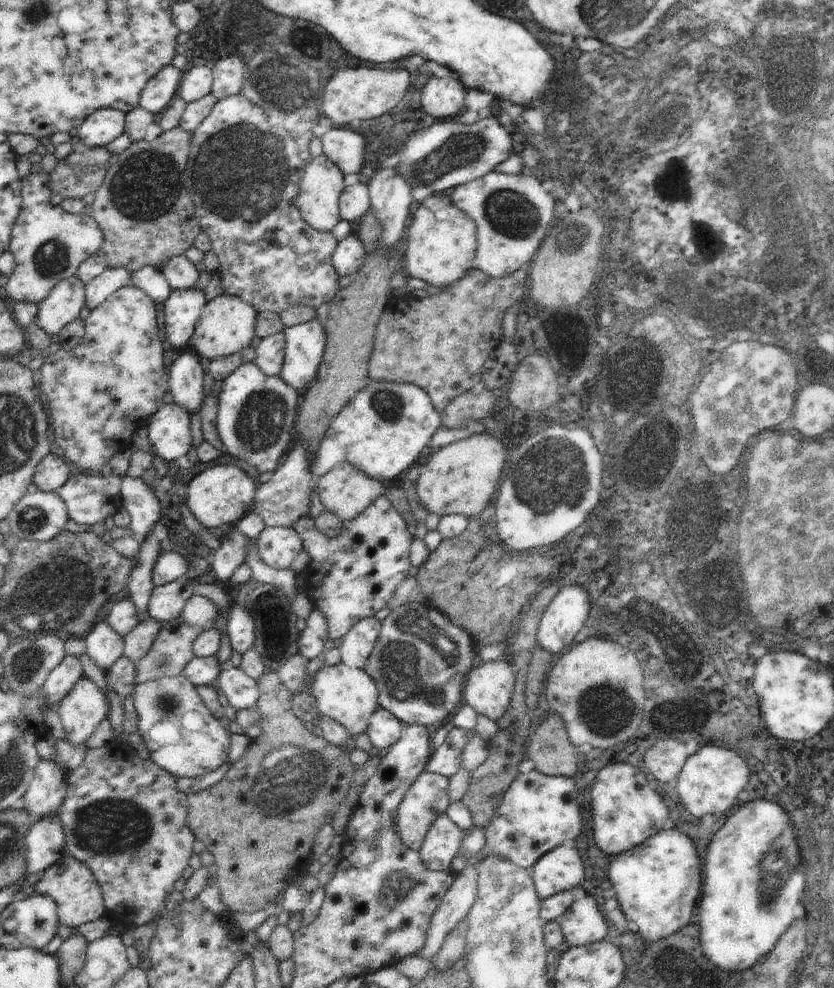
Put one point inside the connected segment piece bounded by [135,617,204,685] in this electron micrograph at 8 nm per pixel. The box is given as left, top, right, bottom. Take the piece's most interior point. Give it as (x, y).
(173, 648)

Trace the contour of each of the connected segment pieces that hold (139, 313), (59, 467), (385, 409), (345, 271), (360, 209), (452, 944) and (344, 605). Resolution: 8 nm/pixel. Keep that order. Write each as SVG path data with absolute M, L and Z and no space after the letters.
M128 284L113 292L100 306L91 310L88 318L84 321L85 333L80 342L70 350L64 348L59 349L55 354L51 354L45 358L44 364L41 366L39 389L42 392L46 404L46 410L49 413L49 420L52 423L56 444L64 450L64 454L68 461L71 461L75 467L81 471L98 470L100 471L104 465L111 461L111 458L123 448L131 446L132 434L138 430L139 426L144 426L146 420L160 408L163 404L162 397L167 392L167 382L169 381L169 368L164 366L164 349L159 336L157 326L157 310L155 302L138 287Z
M48 453L42 462L36 465L32 483L41 491L55 491L60 488L72 475L62 457Z
M370 381L330 423L310 472L317 479L338 463L350 463L371 479L387 486L397 484L441 427L441 414L423 388Z
M355 232L338 242L333 255L332 264L339 276L354 276L366 259L366 249Z
M364 183L345 186L339 198L339 215L345 221L357 223L369 210L369 186Z
M464 917L454 930L445 936L443 945L439 948L434 960L434 967L439 971L445 971L452 968L458 959L464 956L466 946L466 933L468 930L469 920Z
M380 495L356 518L343 521L341 533L336 538L322 534L310 516L301 518L294 528L302 537L303 549L311 556L304 572L304 592L308 593L315 608L326 617L330 642L336 638L343 638L357 622L374 616L378 610L382 610L390 602L398 584L409 576L408 570L412 565L409 554L414 537L408 531L402 515L390 503L388 495Z

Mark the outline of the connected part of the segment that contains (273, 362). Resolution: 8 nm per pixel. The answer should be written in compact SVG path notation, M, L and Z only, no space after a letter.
M284 331L264 337L255 348L253 363L269 377L279 376L285 359Z

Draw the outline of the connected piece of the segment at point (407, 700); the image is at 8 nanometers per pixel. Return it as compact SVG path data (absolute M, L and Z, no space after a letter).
M417 601L406 603L399 606L397 609L390 611L388 616L381 621L381 629L378 640L376 641L372 654L366 661L364 670L376 681L379 693L377 696L377 703L383 709L389 710L397 719L407 725L424 725L437 726L448 724L450 717L456 712L458 707L462 704L463 687L466 681L467 674L474 668L477 663L477 654L475 652L475 642L471 634L458 625L453 625L451 620L440 610L434 609L428 603L419 603Z

